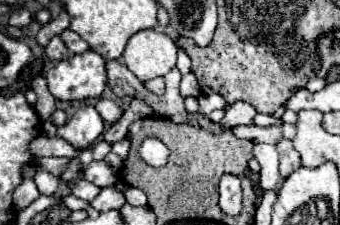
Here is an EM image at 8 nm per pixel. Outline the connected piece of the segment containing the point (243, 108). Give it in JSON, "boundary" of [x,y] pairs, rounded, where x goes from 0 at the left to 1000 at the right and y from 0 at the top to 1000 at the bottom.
{"boundary":[[[694,453],[694,462],[682,462],[665,489],[665,516],[659,516],[653,542],[700,542],[700,551],[741,560],[747,551],[747,516],[753,516],[753,489],[741,480],[741,462],[729,462],[729,453]]]}

